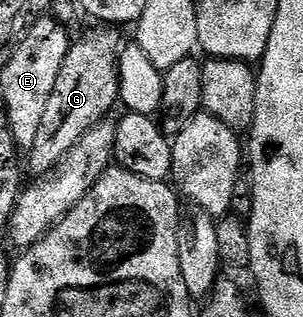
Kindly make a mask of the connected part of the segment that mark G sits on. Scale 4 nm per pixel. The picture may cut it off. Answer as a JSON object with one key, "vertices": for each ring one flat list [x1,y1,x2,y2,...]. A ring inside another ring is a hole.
{"vertices":[[99,28,83,39,72,41,69,52,65,56,65,64,61,64,61,73,57,76,57,84,53,88,53,96,49,96,49,105,45,108,45,116,37,131,37,140,33,140,33,148,29,151,32,175,42,176,55,168,63,159,65,152,89,132,98,122,104,121,107,114,119,102,119,42,118,29]]}

